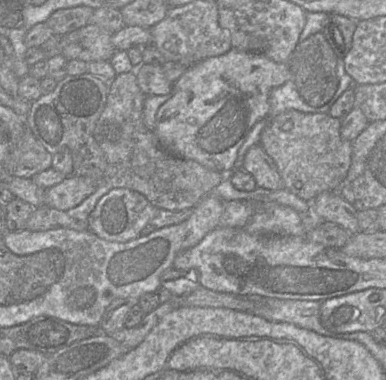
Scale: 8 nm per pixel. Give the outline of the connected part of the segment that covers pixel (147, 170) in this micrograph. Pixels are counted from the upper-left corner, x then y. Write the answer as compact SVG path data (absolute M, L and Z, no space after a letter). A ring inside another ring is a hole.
M134 71L117 74L108 86L106 104L93 131L107 160L103 182L137 191L158 209L180 211L193 209L226 179L228 174L210 170L195 160L174 156L159 145L154 131L144 124L146 96L138 86Z

